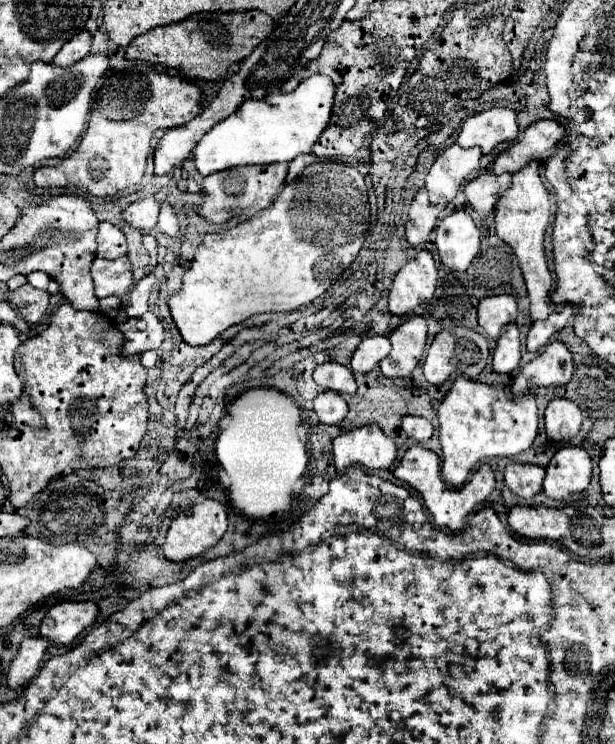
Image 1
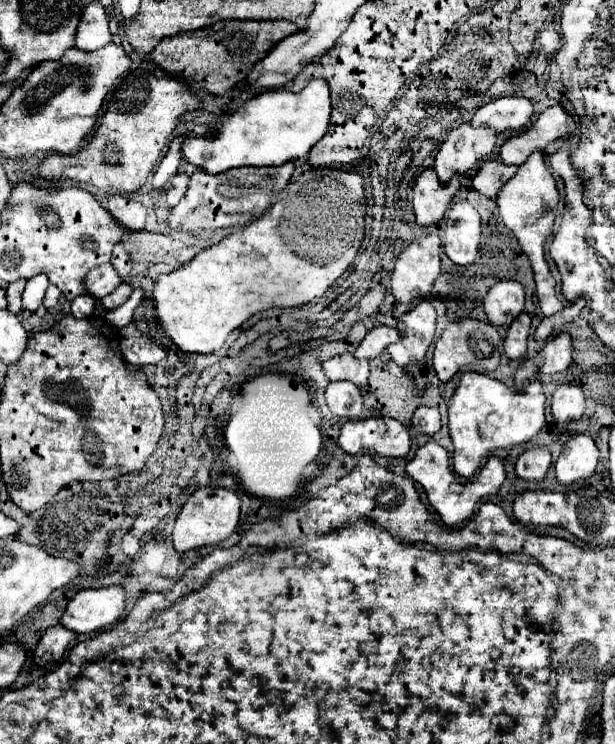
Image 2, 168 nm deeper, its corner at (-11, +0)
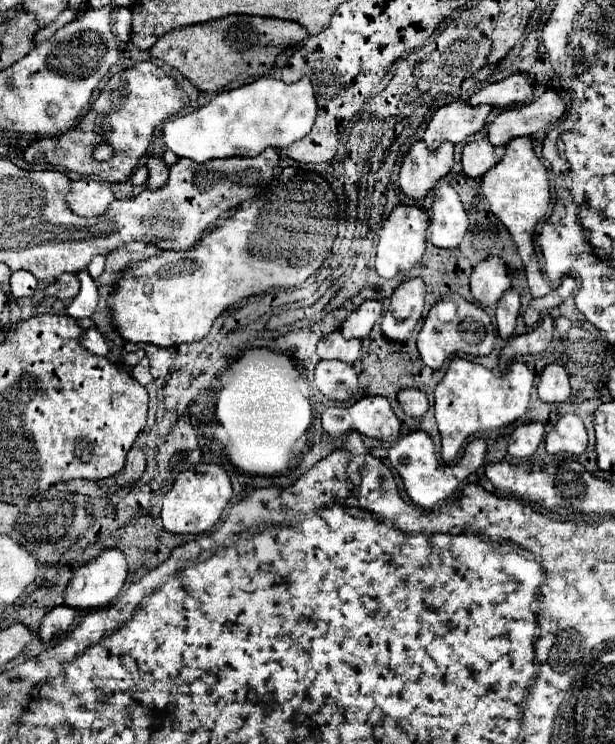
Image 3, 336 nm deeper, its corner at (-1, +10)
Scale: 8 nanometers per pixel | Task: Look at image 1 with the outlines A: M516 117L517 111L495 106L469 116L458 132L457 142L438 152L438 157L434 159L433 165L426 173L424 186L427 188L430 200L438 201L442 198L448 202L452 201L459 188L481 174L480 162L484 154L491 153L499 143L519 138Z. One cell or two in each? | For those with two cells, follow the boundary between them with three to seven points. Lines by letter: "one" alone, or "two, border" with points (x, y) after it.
A: two, border (457, 142), (463, 147), (477, 145), (483, 154)

